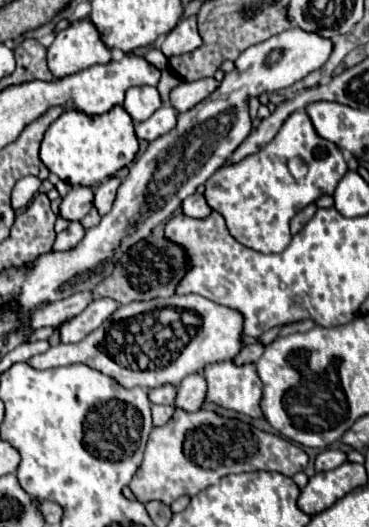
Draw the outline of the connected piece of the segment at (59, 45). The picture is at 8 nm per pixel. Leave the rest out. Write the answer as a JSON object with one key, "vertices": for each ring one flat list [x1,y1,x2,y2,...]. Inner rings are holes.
{"vertices":[[90,19,70,21,48,47,48,67,58,79,92,65,106,65,108,61,110,49,102,43,100,33]]}

